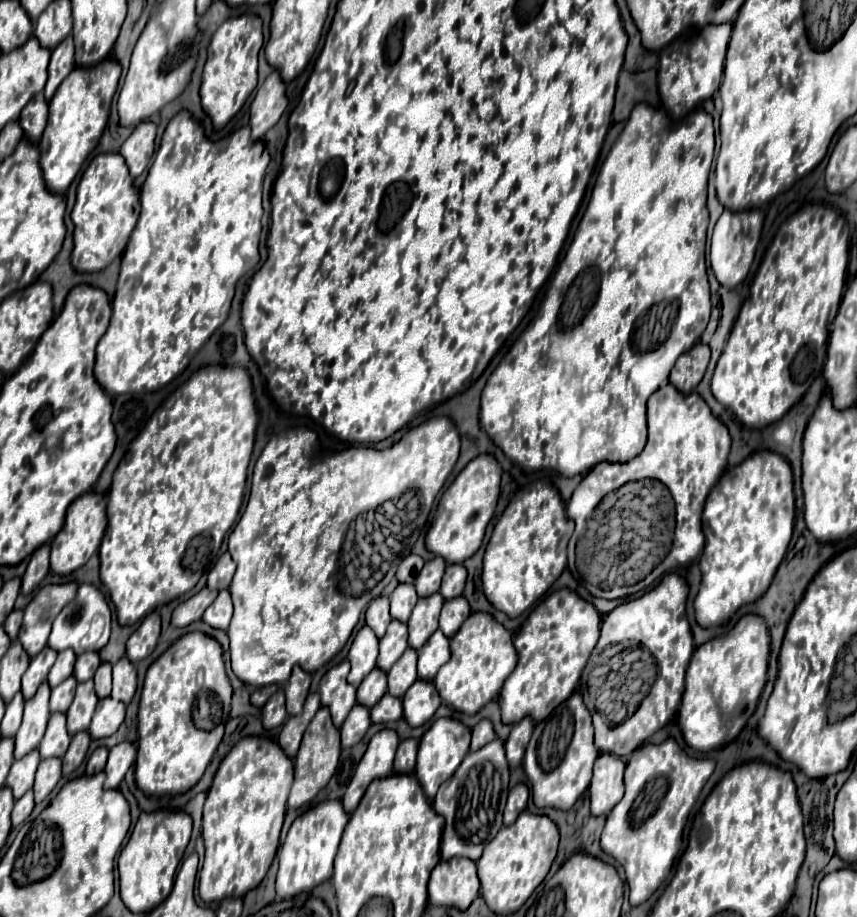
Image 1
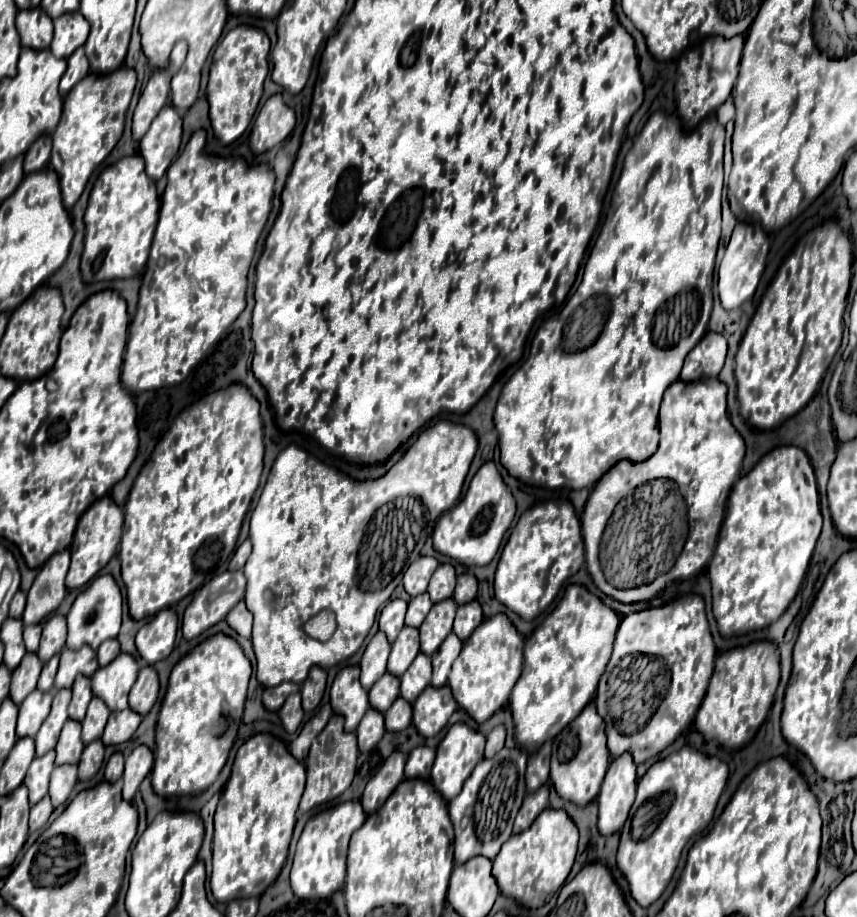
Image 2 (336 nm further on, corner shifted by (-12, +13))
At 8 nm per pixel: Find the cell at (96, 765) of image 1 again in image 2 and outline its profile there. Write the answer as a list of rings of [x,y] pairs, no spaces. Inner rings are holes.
[[[115,752],[109,758],[107,766],[105,766],[105,780],[107,782],[115,782],[115,780],[121,778],[121,774],[123,774],[123,754],[121,752]]]

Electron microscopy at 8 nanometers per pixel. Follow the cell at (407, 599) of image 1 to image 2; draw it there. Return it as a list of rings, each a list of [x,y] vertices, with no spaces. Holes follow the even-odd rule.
[[[425,592],[425,594],[419,594],[419,596],[415,596],[415,598],[411,598],[409,608],[407,608],[405,624],[407,624],[407,626],[415,626],[415,628],[419,628],[421,622],[425,620],[427,612],[431,610],[431,606],[433,606],[433,602],[431,602],[431,598],[429,598],[427,592]]]

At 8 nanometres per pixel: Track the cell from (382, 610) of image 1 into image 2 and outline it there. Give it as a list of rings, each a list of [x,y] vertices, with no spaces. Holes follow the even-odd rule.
[[[391,600],[383,610],[381,610],[381,616],[379,616],[379,628],[387,634],[387,640],[393,642],[399,634],[399,630],[405,626],[403,620],[405,620],[405,610],[407,610],[407,602],[405,600]]]

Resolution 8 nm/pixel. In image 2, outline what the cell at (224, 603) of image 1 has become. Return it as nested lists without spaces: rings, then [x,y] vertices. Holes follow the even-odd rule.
[[[241,600],[229,614],[227,614],[227,624],[241,636],[249,638],[251,636],[251,622],[253,622],[253,616],[251,612],[245,608],[245,602]]]

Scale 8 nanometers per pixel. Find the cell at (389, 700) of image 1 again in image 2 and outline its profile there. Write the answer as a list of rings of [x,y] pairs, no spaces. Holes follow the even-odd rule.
[[[397,698],[393,702],[393,706],[385,712],[385,728],[391,730],[391,732],[399,732],[399,730],[405,730],[409,724],[411,724],[411,704],[405,700],[405,698]]]

